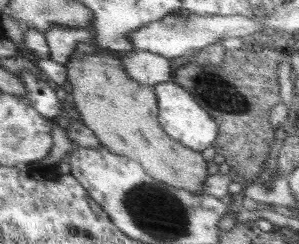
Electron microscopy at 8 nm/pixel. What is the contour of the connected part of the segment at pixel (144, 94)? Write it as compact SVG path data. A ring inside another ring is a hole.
M106 49L93 54L73 53L65 67L73 89L70 100L75 102L78 118L94 132L102 146L137 161L161 183L195 194L205 193L203 183L209 174L201 152L184 147L163 131L154 87L134 81L121 62L121 54Z

